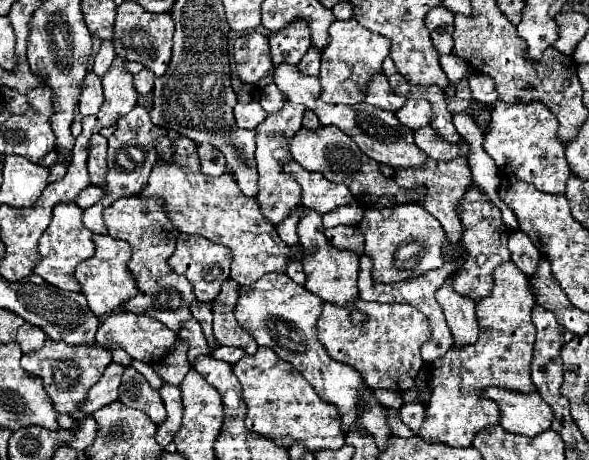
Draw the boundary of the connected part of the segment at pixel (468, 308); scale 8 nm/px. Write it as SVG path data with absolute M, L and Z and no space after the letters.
M453 274L449 276L449 280L445 280L445 284L437 290L437 302L443 308L445 320L451 328L453 334L453 348L461 348L465 344L473 344L477 342L479 336L479 326L477 326L477 318L475 318L475 302L467 300L467 296L459 296L451 284Z

